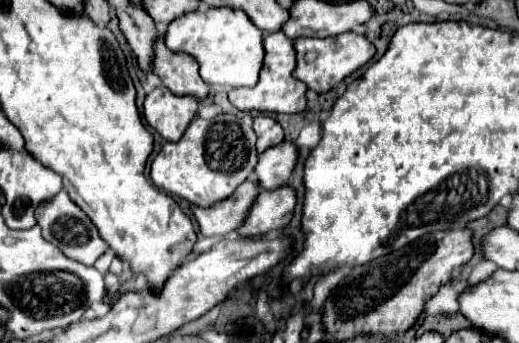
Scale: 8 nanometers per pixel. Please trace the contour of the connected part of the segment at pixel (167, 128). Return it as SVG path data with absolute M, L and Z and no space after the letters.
M157 86L145 96L143 112L147 124L165 140L179 140L191 120L197 116L197 106L197 98L175 96L165 86Z

